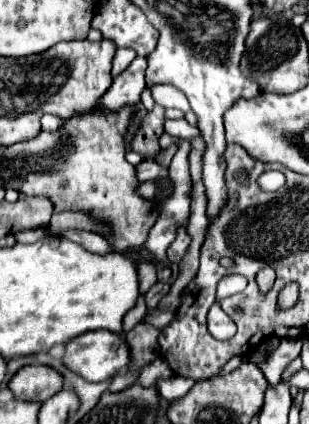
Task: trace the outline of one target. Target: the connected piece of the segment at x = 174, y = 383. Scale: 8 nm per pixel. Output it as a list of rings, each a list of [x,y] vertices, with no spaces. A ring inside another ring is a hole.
[[[169,378],[169,380],[159,380],[155,386],[159,388],[159,394],[169,400],[169,402],[175,402],[179,398],[183,398],[189,388],[195,384],[195,380],[183,380],[183,378]]]

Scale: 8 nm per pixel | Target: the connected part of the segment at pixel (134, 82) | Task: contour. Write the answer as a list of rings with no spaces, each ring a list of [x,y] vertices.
[[[135,58],[129,68],[125,68],[119,76],[113,78],[111,88],[107,94],[99,100],[97,106],[107,106],[107,108],[121,108],[125,104],[135,104],[139,102],[139,96],[145,88],[145,68],[147,60],[145,58]]]

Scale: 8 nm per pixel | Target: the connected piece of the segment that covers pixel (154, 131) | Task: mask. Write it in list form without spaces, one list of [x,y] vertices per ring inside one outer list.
[[[155,106],[155,110],[151,110],[139,132],[135,134],[133,142],[131,142],[131,148],[143,158],[143,160],[155,160],[157,154],[161,152],[161,146],[159,146],[159,136],[163,134],[163,106]]]

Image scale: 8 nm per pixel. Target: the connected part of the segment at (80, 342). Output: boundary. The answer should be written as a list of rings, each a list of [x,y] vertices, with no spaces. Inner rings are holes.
[[[93,330],[91,334],[81,334],[65,344],[65,366],[89,382],[103,382],[123,372],[129,364],[129,344],[123,334],[111,334],[109,330]]]

